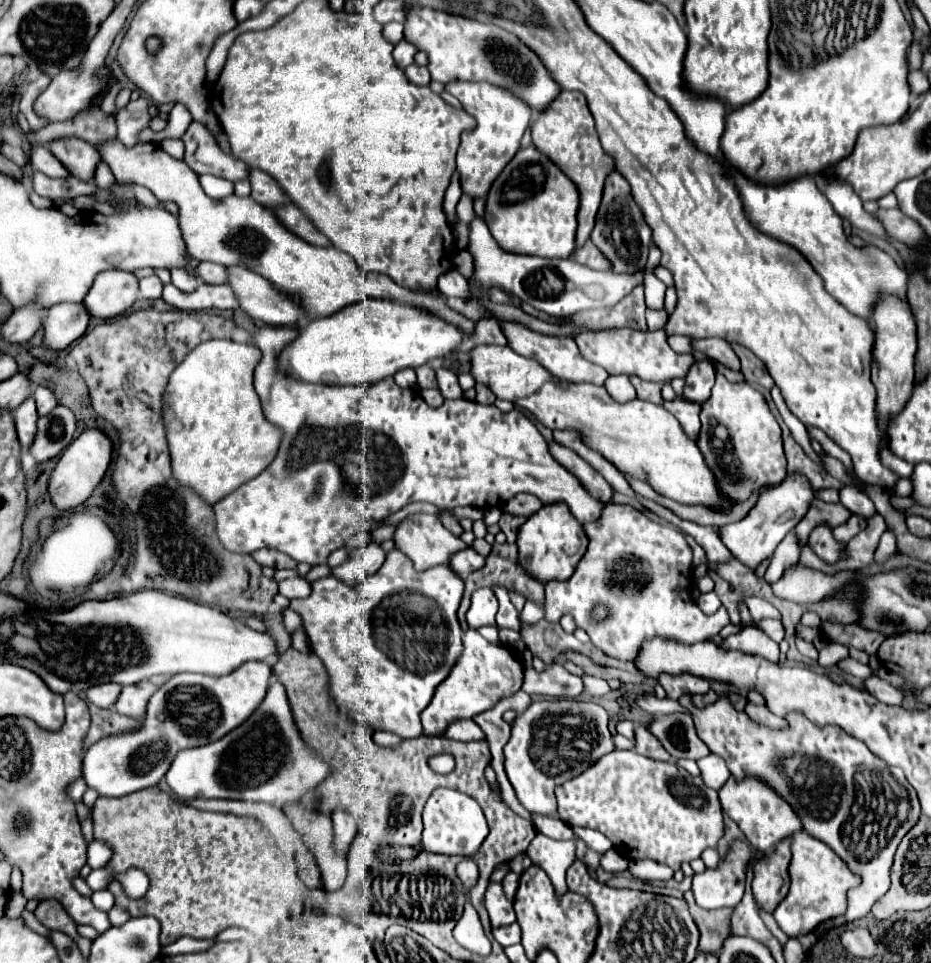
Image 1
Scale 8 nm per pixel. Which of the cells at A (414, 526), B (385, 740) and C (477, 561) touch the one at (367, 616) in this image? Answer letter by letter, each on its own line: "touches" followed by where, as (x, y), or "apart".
A: touches (413, 563)
B: touches (391, 732)
C: touches (454, 572)

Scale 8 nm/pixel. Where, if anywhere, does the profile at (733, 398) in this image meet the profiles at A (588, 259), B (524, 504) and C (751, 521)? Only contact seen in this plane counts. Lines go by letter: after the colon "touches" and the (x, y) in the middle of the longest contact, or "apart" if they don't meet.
A: apart
B: apart
C: touches (781, 479)

